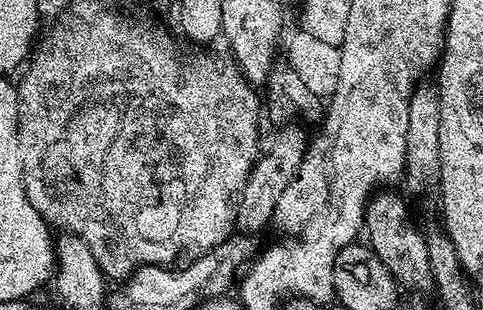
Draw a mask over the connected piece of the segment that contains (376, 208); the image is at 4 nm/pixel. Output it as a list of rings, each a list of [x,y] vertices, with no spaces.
[[[377,192],[365,207],[364,229],[370,239],[368,245],[401,288],[431,292],[434,289],[433,275],[430,273],[425,234],[416,229],[405,203],[398,196],[382,192]]]

